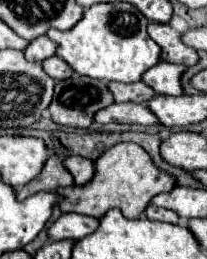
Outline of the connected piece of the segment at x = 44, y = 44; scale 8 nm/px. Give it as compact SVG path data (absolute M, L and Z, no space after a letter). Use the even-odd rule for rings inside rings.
M40 36L40 38L36 38L36 40L32 40L28 44L24 54L26 54L26 58L30 62L42 62L42 60L46 60L46 58L56 54L56 46L58 44L54 40L50 40L48 36Z

